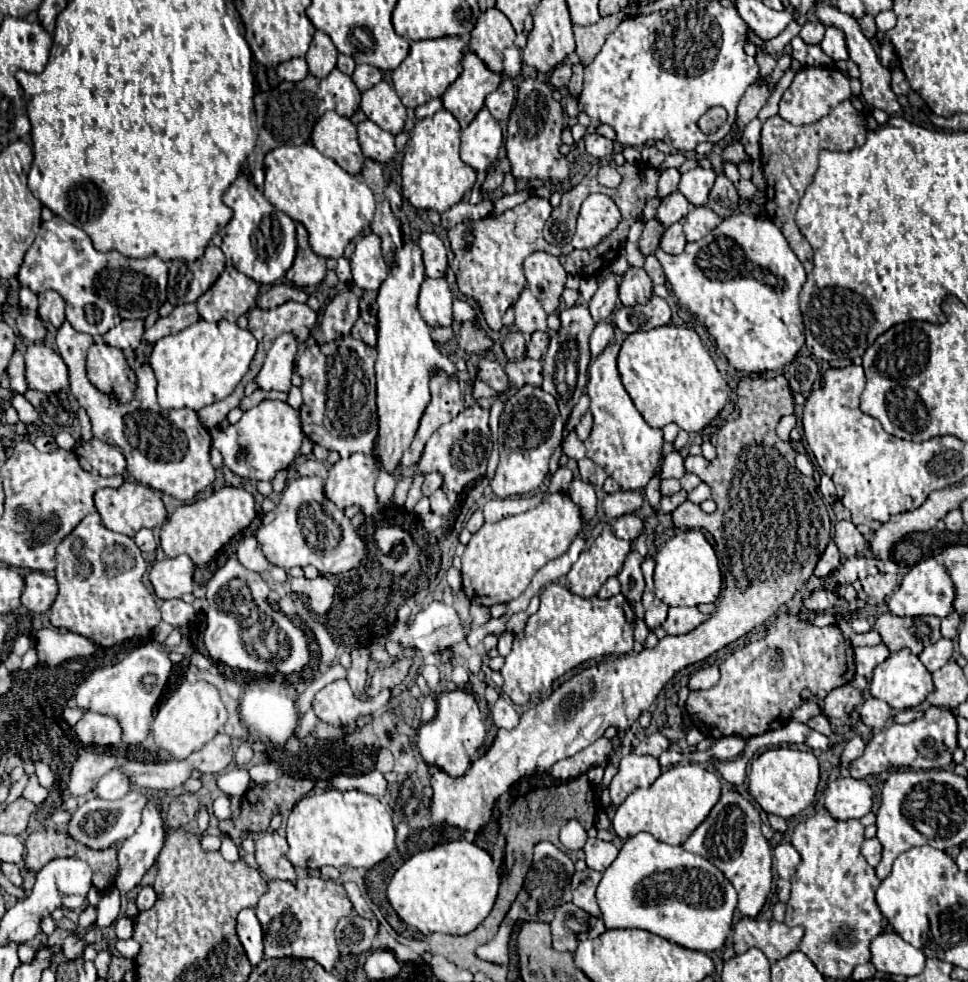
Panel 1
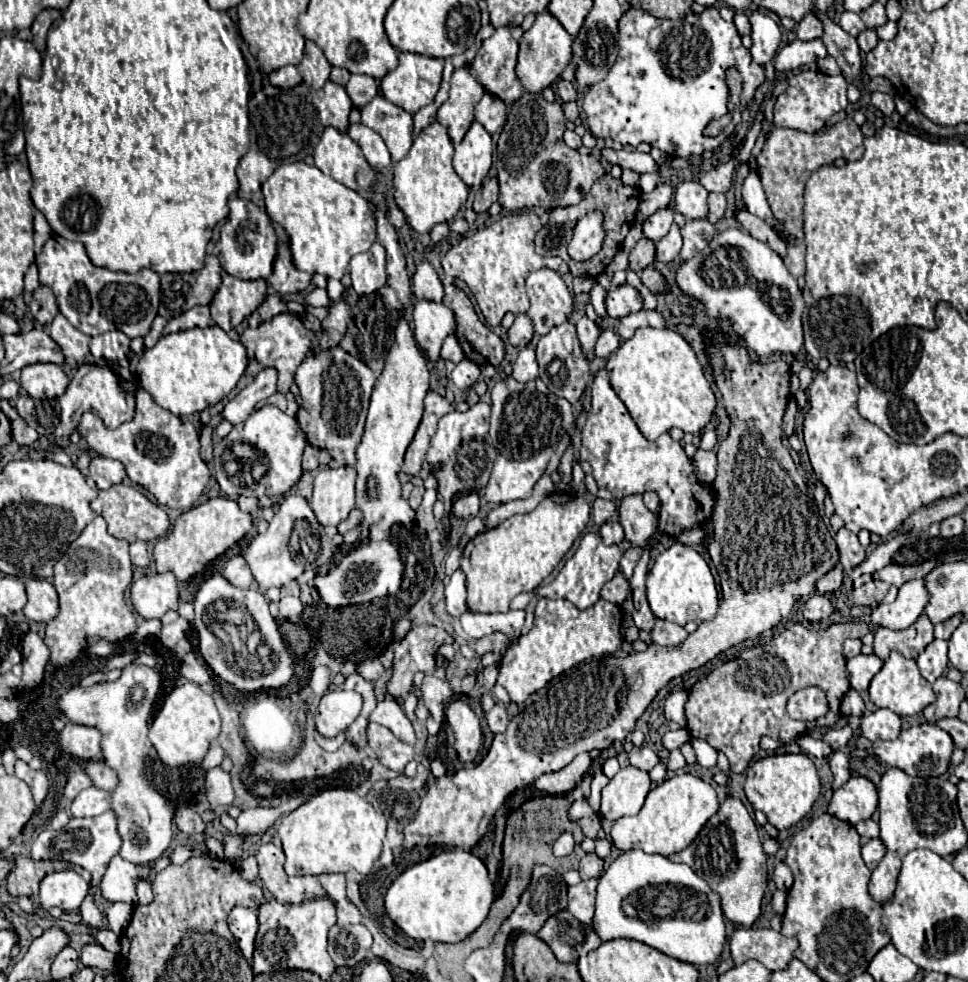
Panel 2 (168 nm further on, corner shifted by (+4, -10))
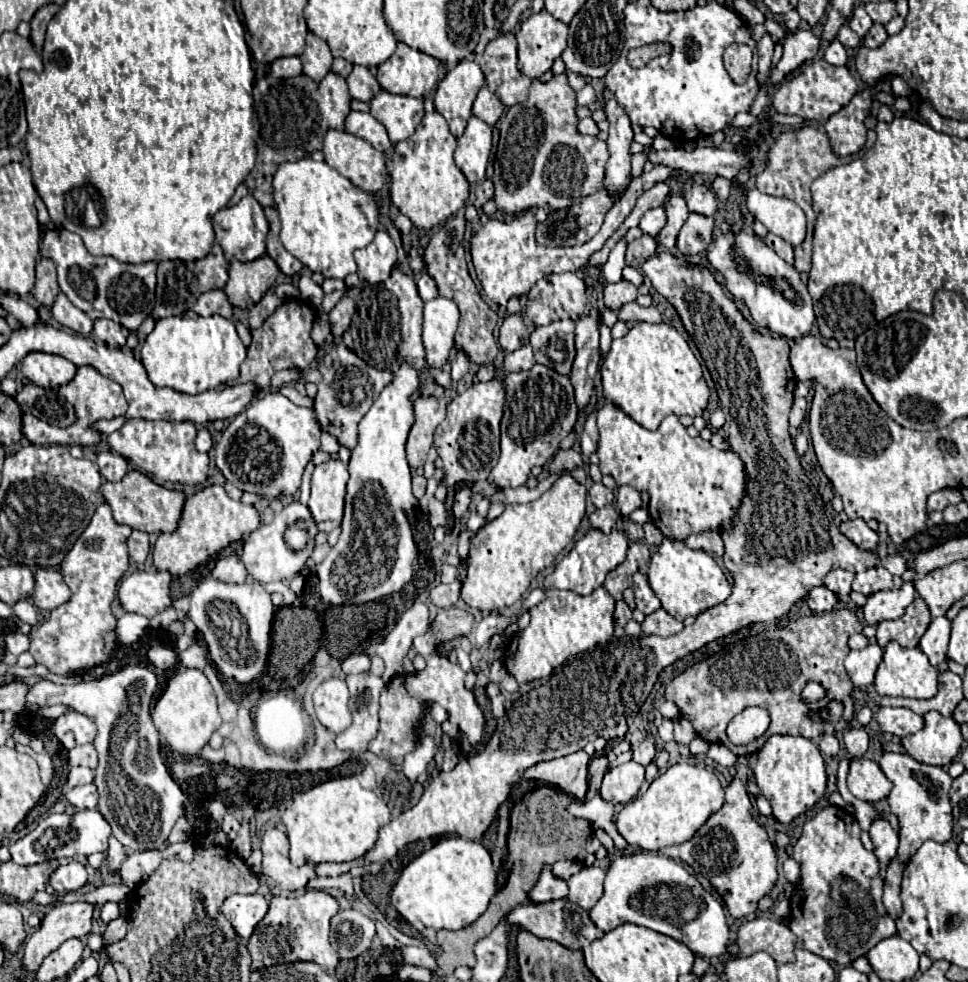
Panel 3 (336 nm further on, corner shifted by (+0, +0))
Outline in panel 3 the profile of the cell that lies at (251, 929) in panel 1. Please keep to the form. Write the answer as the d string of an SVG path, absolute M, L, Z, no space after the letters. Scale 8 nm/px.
M232 894L222 904L222 914L230 920L236 934L246 942L256 924L266 916L268 900L262 894Z

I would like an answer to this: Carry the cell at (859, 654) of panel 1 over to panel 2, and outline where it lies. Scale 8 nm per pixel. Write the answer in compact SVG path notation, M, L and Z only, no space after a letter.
M858 654L854 658L848 660L848 674L850 674L850 686L858 692L866 690L870 680L874 678L874 674L882 668L882 660L876 654L864 656Z

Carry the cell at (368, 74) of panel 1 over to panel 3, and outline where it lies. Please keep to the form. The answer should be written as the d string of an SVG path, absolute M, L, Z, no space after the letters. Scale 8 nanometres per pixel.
M354 66L354 70L346 78L346 82L348 82L348 88L350 88L350 96L360 100L360 102L372 100L382 90L380 84L376 82L376 78L372 76L372 72L366 66Z

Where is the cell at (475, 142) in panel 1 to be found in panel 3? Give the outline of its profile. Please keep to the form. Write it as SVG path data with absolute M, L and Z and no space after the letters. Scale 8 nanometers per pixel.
M472 116L468 120L464 134L458 138L458 148L454 152L454 162L470 184L482 182L486 178L490 148L492 148L490 126L480 118Z

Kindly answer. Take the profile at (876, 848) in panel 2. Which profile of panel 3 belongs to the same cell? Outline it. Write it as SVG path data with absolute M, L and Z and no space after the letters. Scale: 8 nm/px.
M878 816L870 826L870 838L874 844L874 854L880 858L880 876L885 881L886 866L896 856L898 850L898 834L892 830L888 820Z

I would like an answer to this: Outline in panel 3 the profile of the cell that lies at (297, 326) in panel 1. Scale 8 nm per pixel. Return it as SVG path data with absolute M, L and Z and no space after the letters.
M288 300L278 306L278 310L258 328L252 332L252 344L248 348L248 358L242 366L240 382L254 382L258 390L270 388L270 378L276 370L286 370L286 368L308 368L310 362L316 360L316 344L310 338L310 330L314 324L314 308L302 300Z

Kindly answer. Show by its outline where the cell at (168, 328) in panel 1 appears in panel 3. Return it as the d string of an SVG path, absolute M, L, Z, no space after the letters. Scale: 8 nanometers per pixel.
M210 290L210 292L202 294L192 310L196 314L200 314L200 316L220 314L220 316L224 316L228 320L232 318L232 304L228 302L228 296L226 296L224 290Z

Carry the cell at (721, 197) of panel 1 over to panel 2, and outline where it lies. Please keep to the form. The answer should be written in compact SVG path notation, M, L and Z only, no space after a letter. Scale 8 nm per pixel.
M710 194L708 196L708 222L716 224L726 210L726 198L724 194Z

